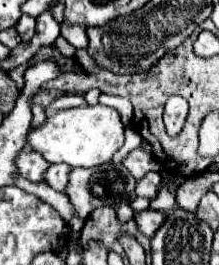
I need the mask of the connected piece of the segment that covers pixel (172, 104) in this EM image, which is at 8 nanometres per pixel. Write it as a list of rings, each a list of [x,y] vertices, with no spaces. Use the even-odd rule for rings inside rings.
[[[170,96],[168,98],[163,121],[169,136],[175,137],[181,132],[185,120],[187,120],[188,109],[188,102],[184,98],[180,96]]]

